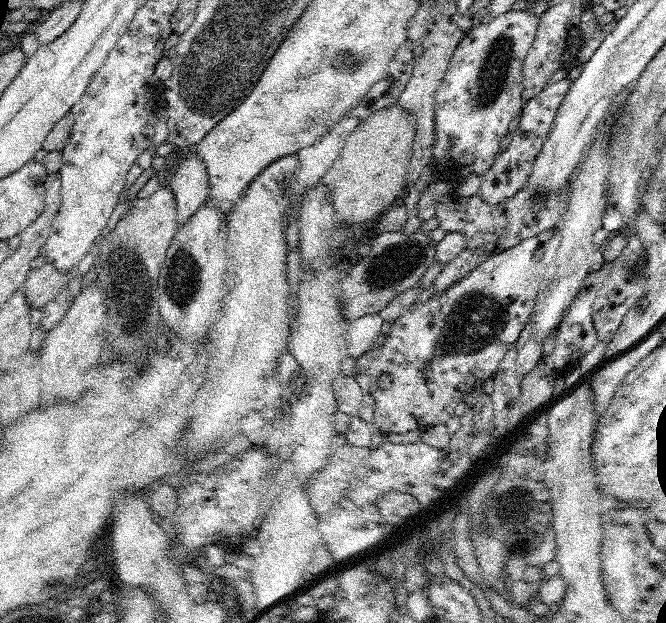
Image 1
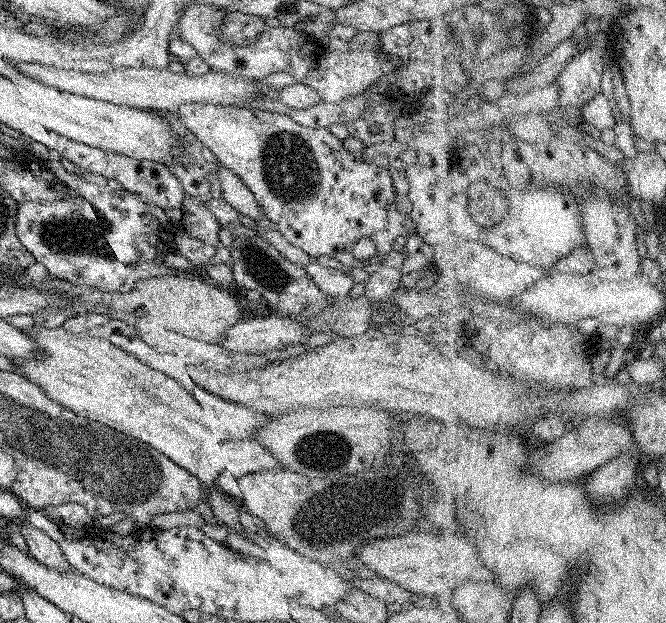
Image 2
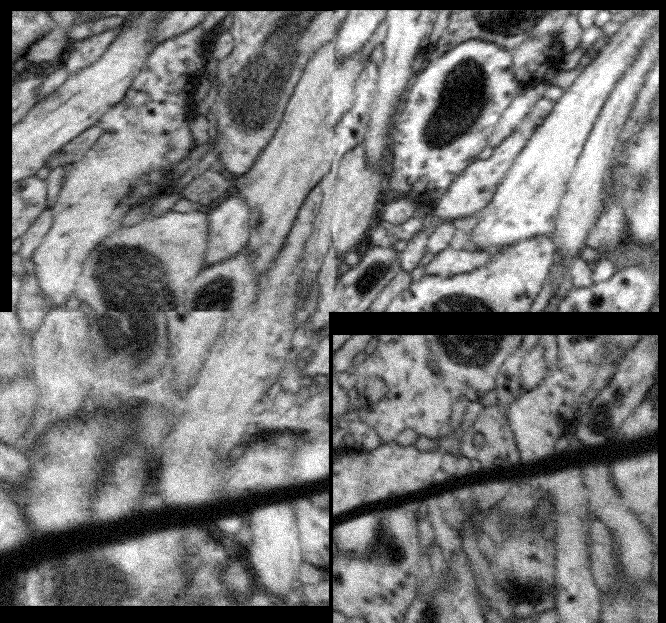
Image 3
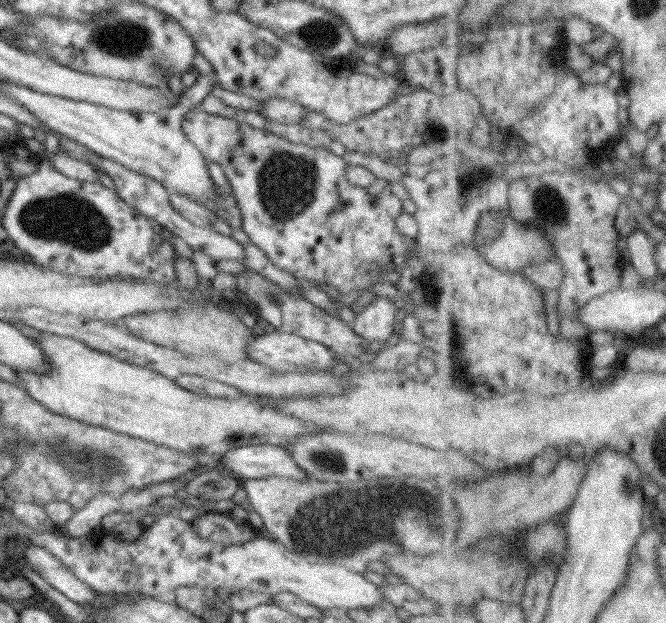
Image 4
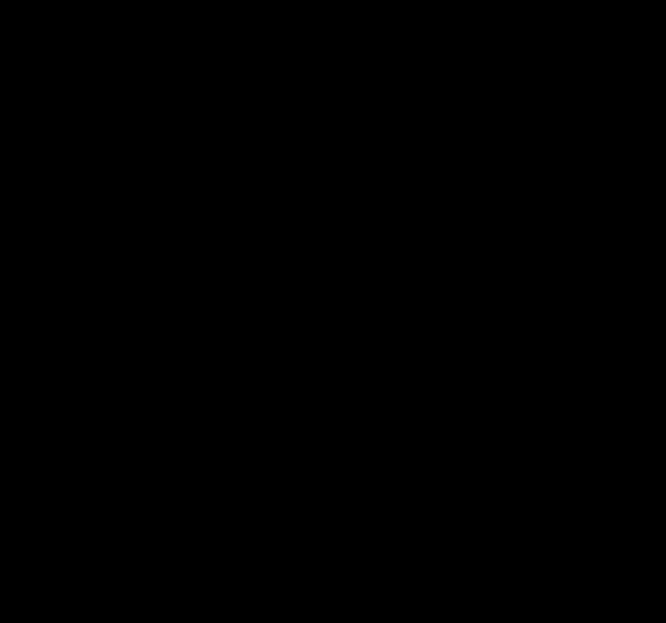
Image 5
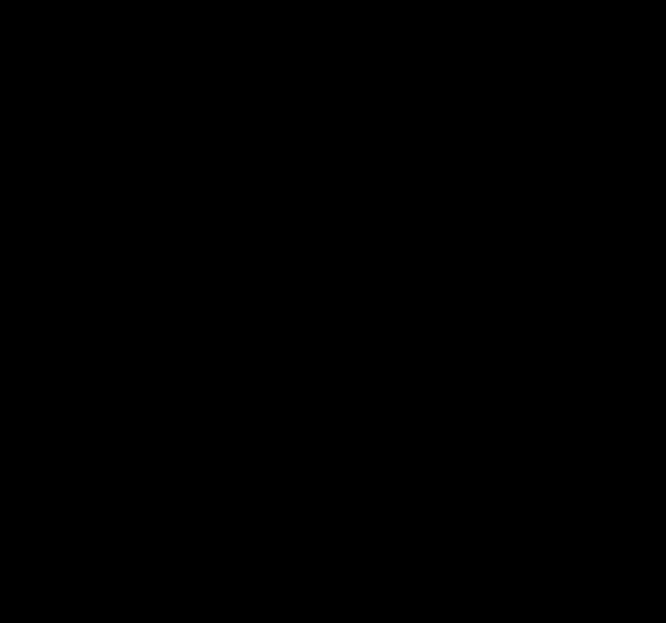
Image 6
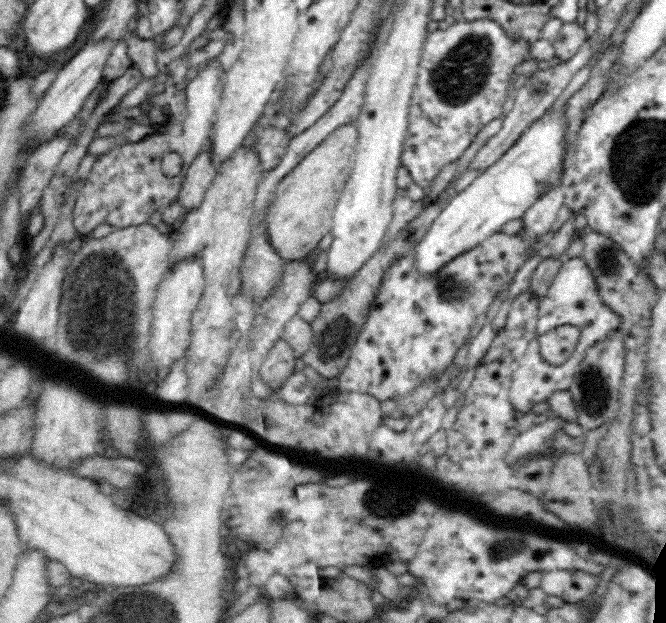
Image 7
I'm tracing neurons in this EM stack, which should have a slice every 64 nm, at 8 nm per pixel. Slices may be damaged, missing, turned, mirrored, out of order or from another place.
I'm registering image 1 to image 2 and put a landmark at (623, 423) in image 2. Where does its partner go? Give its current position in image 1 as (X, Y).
(150, 570)

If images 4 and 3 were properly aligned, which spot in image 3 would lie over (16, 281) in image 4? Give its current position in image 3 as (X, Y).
(405, 56)

